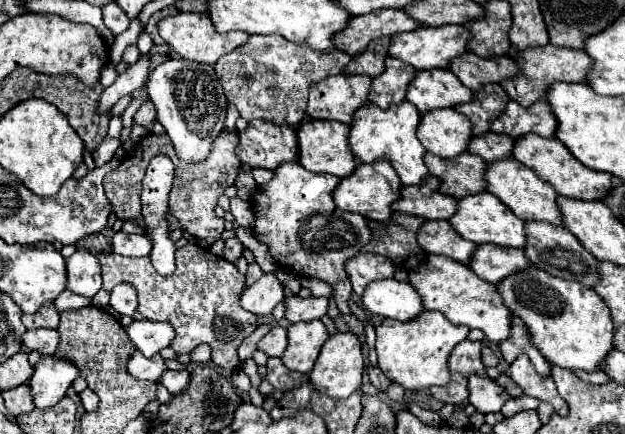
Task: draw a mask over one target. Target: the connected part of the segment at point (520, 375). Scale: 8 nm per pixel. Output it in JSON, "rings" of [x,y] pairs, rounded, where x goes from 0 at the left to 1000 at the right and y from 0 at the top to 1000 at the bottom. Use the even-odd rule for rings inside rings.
{"rings":[[[830,818],[818,846],[811,850],[811,864],[837,896],[840,910],[850,910],[850,915],[859,915],[866,924],[875,924],[888,938],[888,947],[904,961],[910,952],[907,942],[907,929],[894,915],[891,896],[888,896],[888,882],[882,878],[882,869],[866,869],[843,818]],[[891,919],[894,919],[894,933],[891,933]]]}

